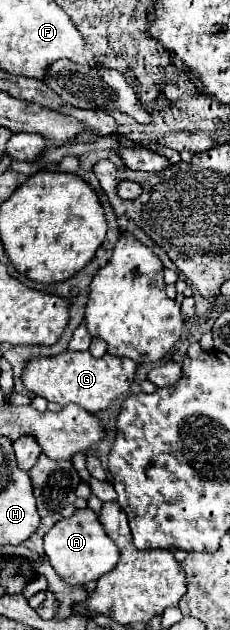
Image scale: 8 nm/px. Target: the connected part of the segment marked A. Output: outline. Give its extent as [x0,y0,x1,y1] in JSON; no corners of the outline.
[43,508,119,586]

